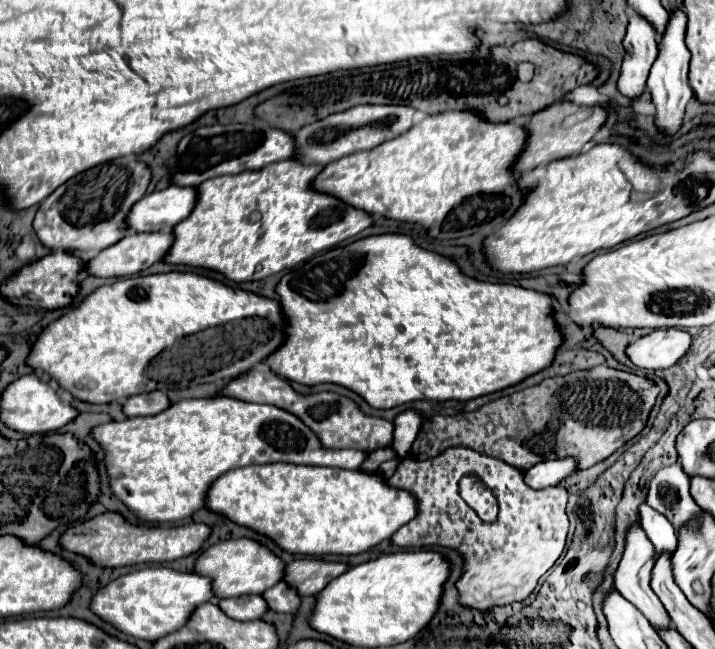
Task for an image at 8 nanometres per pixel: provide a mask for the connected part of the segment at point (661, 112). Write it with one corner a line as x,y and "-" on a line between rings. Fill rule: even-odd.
671,8
667,12
669,12
669,20
667,20
665,32
659,38
659,56
651,68
651,74
647,80
647,90
651,92
653,104
657,108
657,114
655,114
657,126
661,126
667,134
673,134
673,132
677,132
677,128
683,122
683,112
685,112
687,102
693,96
693,90
689,86
691,52
687,50
687,44
685,44
687,18
685,18
685,12
681,8

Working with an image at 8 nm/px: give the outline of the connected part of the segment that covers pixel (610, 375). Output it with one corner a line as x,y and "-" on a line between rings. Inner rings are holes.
607,364
547,378
537,386
493,400
475,412
427,418
417,436
417,458
425,460
445,448
465,446
523,470
563,456
575,456
581,460
581,468
591,468
645,428
657,394
659,388
653,380
609,368

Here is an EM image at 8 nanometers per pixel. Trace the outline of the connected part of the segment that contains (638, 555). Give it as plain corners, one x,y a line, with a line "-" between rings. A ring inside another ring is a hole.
633,526
627,532
627,546
625,546
625,554
621,558
621,564
615,572
615,588
619,594
623,594
631,604
635,604
645,618
651,622
653,628
657,630
669,630
671,628
671,616
667,614
667,610
663,608
663,602
659,600
659,596
653,592
651,588
651,568
655,566
655,550
651,548
645,532
641,526

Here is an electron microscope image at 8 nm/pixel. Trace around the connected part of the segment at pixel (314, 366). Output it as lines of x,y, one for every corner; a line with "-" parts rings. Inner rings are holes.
407,234
367,236
347,246
339,246
329,252
323,252
307,260
305,264
293,268
291,272
287,272
277,284
277,294
279,294
279,302
283,304
283,312
287,312
289,316
291,328
287,328
287,332
291,332
291,336
287,336
287,344
283,344
283,348
279,348
279,352
275,352
275,356
269,356
265,362
279,376
307,384
307,386
313,386
319,382
341,384
361,394
373,408
393,408
393,406
401,406
401,404
415,402
415,400
437,400
437,402
463,400
465,402
477,396
499,392
503,388
515,386
523,382
525,378
549,368
557,356
559,346
565,342
559,324
553,320
553,302
555,302
553,296
537,292
537,290
513,286
513,284
479,282
471,276
465,276
451,256
443,256
433,250
421,248

